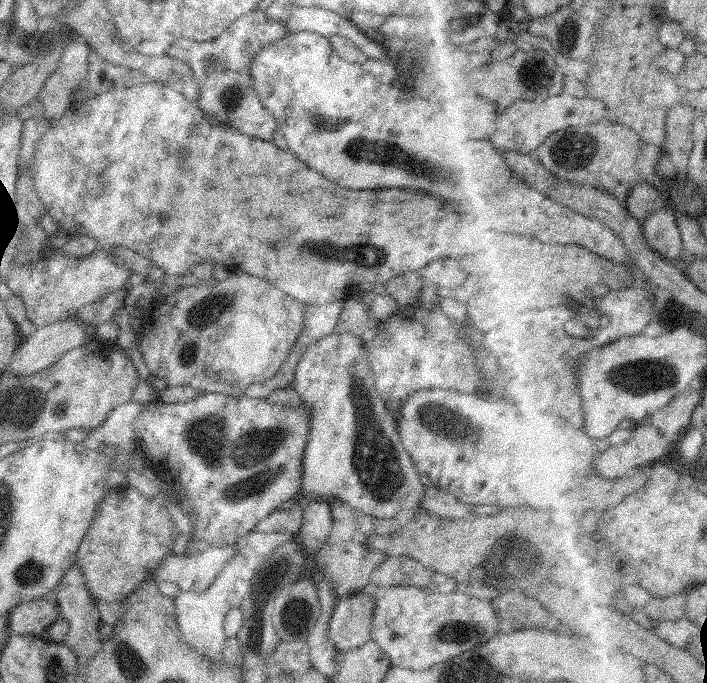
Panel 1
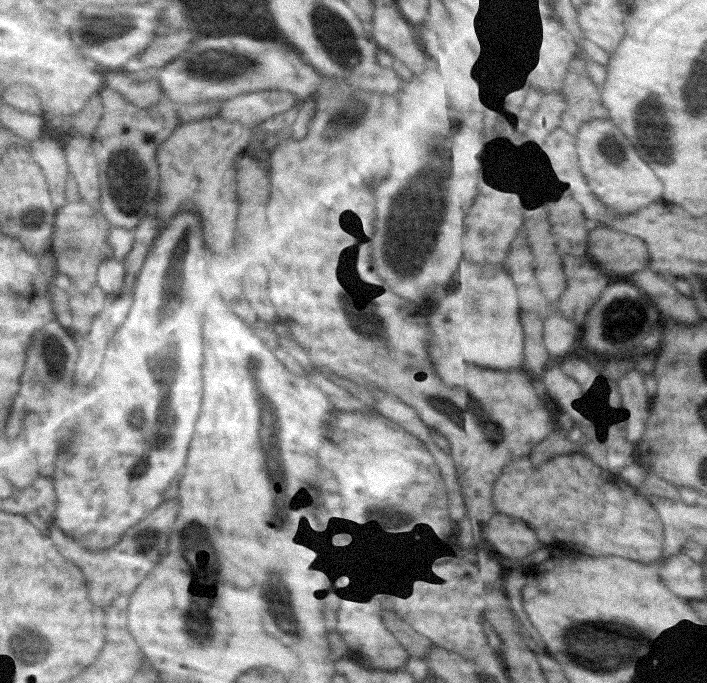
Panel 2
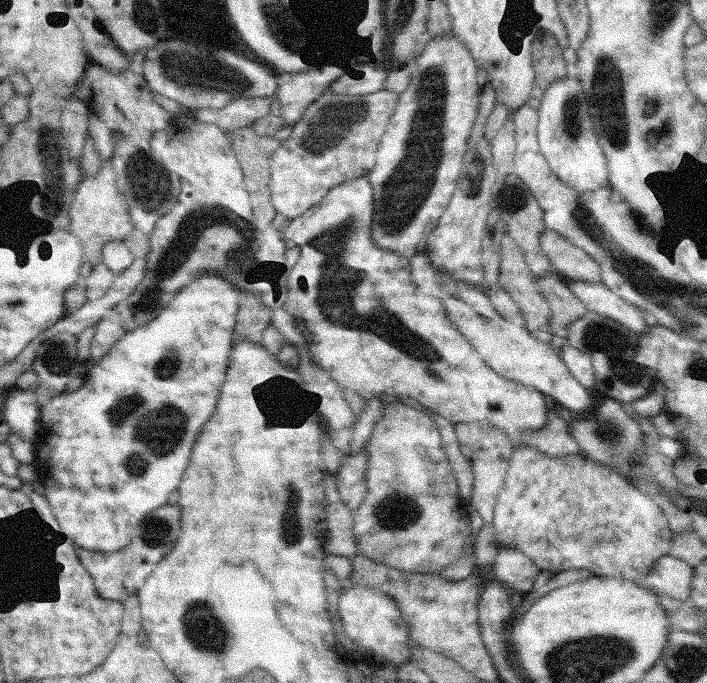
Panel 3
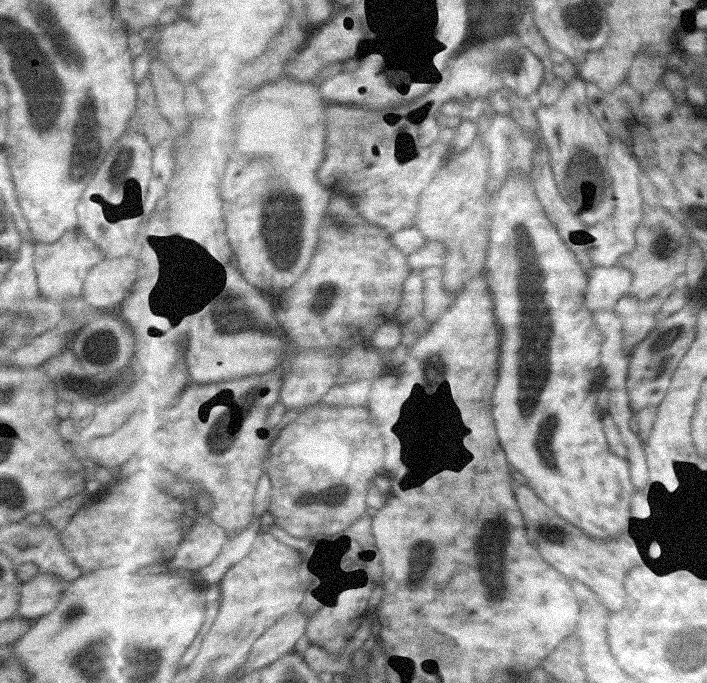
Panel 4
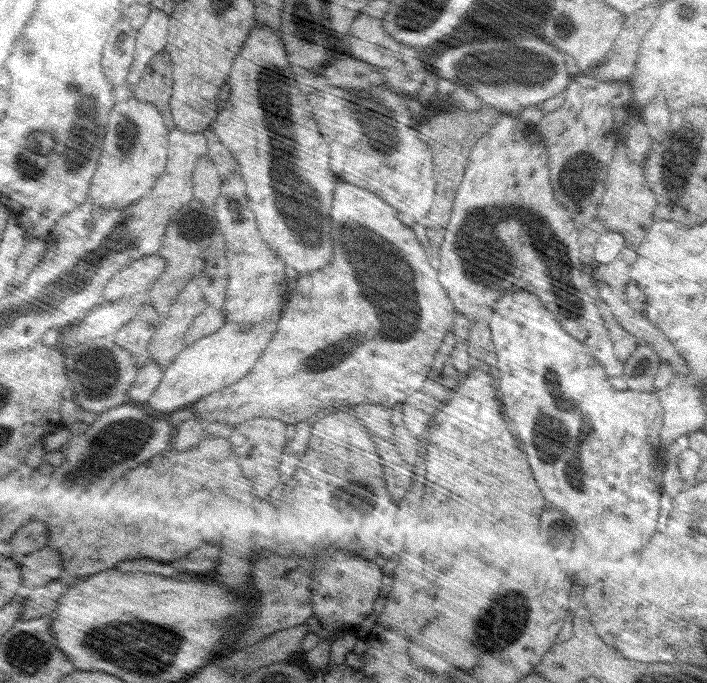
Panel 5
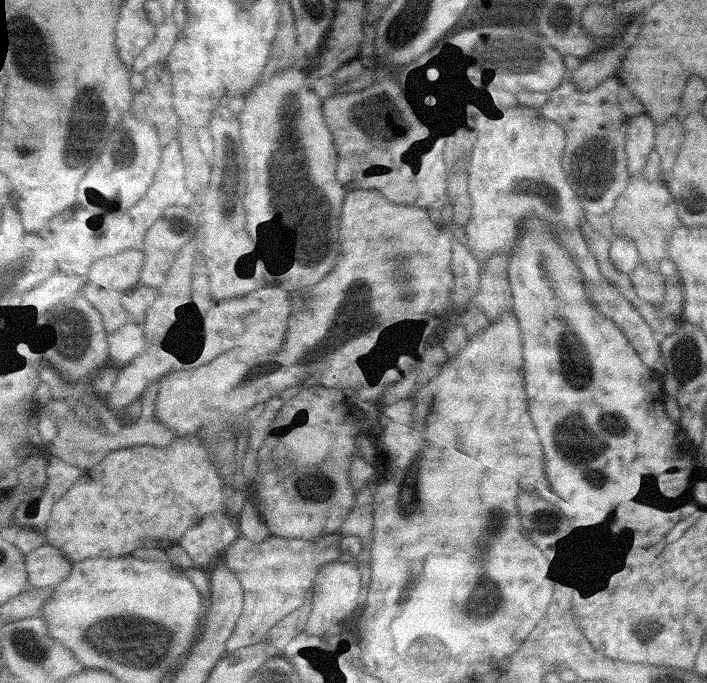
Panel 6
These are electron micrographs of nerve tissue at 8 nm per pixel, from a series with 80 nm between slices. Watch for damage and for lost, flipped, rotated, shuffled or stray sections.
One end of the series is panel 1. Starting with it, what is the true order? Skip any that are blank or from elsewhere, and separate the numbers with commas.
1, 4, 2, 6, 3, 5

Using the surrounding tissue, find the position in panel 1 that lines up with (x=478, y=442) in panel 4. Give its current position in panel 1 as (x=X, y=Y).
(x=298, y=190)

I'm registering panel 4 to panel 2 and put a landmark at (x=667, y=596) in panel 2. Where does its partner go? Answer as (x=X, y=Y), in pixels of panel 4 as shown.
(x=66, y=610)

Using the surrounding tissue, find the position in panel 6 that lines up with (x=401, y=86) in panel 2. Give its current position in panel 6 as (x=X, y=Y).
(x=324, y=96)

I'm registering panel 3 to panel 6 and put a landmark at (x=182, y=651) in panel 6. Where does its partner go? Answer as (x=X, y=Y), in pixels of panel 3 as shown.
(x=543, y=675)

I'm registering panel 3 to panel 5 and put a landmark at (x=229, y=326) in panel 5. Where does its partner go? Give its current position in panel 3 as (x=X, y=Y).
(x=478, y=299)

